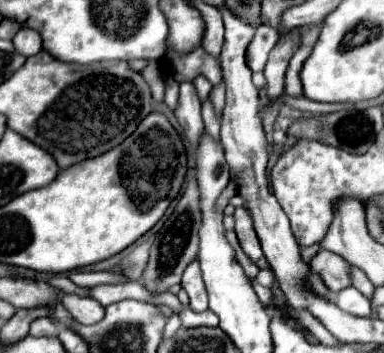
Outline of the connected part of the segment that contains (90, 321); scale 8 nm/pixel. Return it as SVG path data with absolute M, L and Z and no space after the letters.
M65 295L63 305L69 309L69 313L81 323L81 325L95 325L103 319L105 307L91 297L77 297L77 295Z

